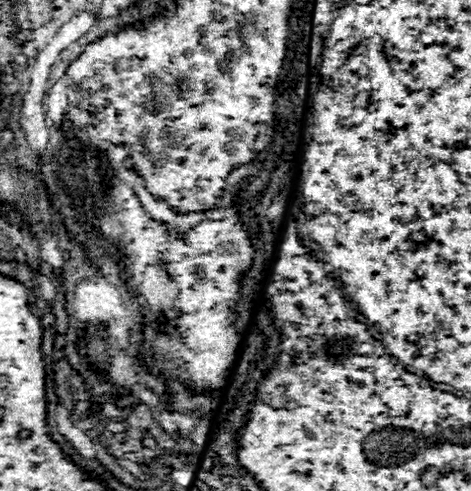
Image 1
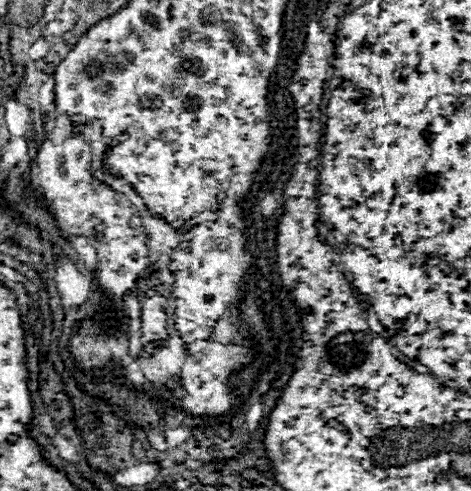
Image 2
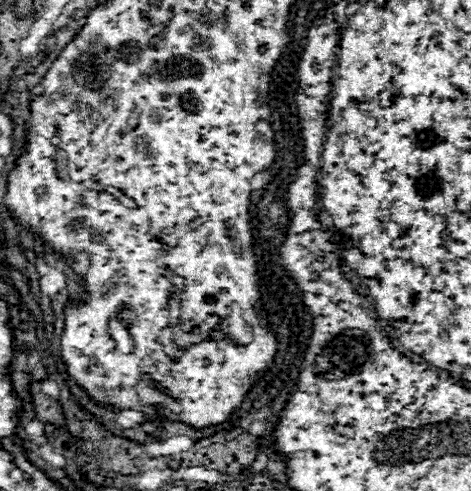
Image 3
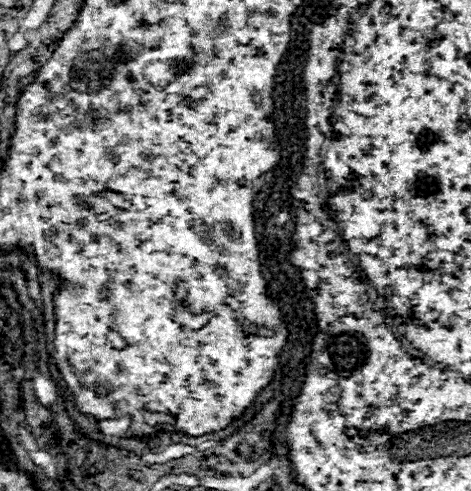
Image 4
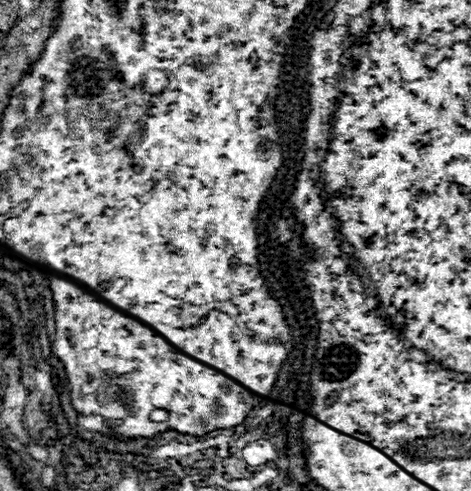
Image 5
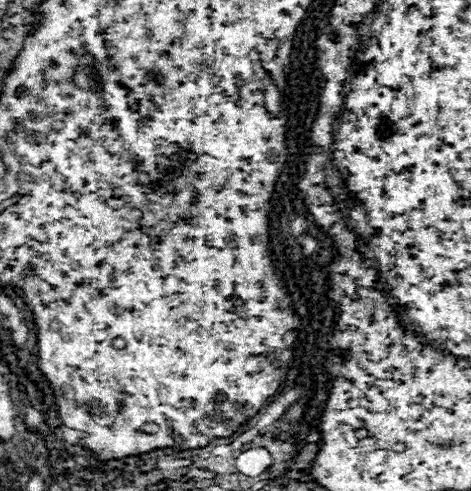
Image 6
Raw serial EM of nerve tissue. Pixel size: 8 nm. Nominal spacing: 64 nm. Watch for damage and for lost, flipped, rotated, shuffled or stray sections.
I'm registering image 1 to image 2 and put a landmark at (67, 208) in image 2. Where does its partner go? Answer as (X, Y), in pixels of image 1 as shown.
(72, 209)

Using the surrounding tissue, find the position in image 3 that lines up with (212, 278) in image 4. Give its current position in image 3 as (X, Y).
(212, 278)

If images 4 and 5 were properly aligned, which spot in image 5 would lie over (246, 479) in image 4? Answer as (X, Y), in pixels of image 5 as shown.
(250, 473)

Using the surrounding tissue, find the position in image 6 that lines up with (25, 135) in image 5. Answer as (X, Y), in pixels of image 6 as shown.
(30, 127)

